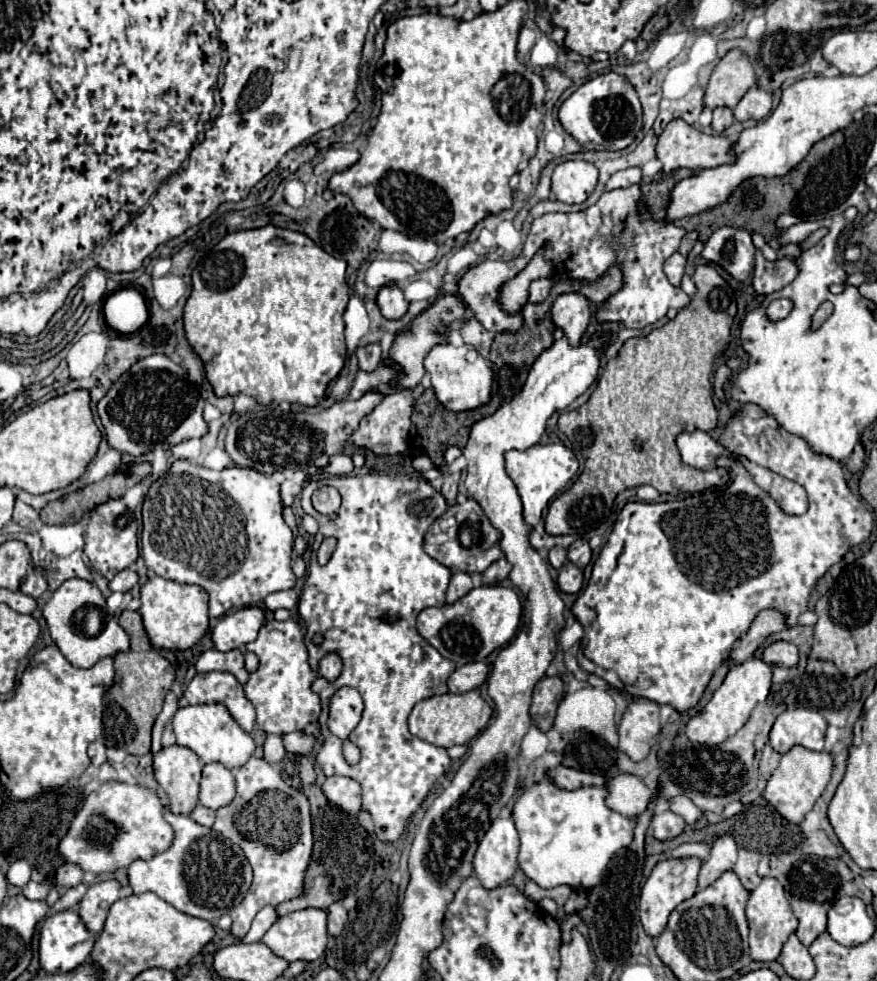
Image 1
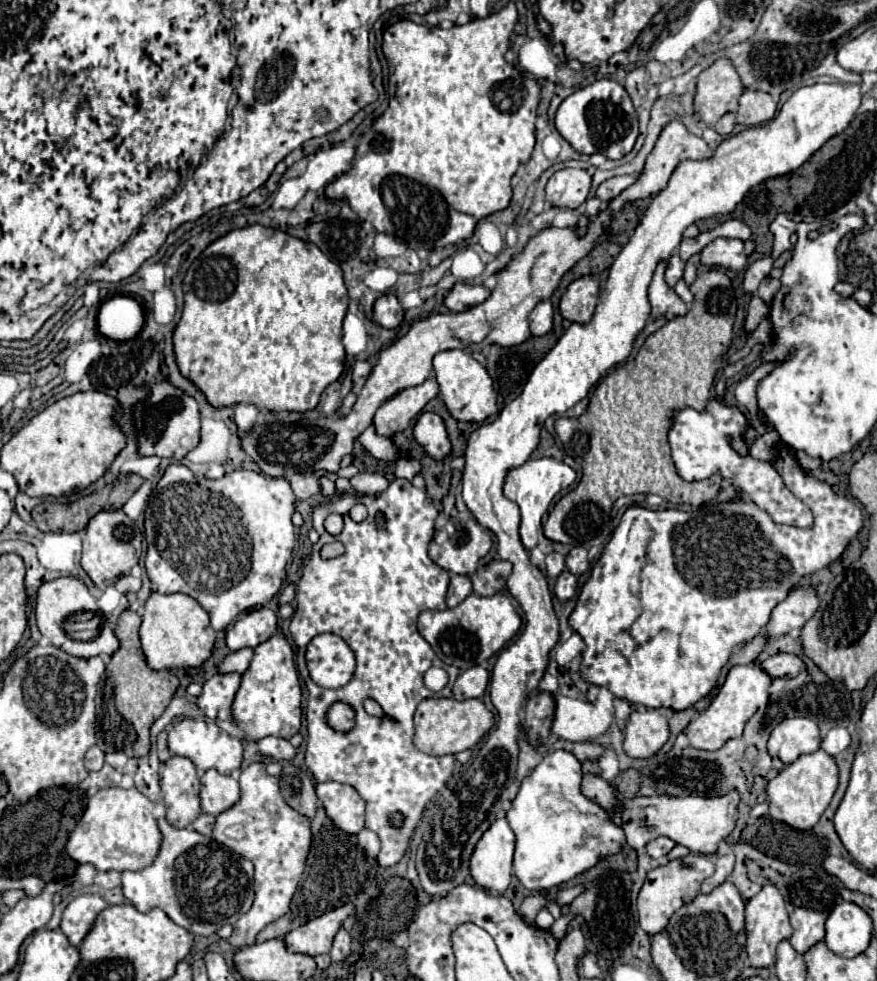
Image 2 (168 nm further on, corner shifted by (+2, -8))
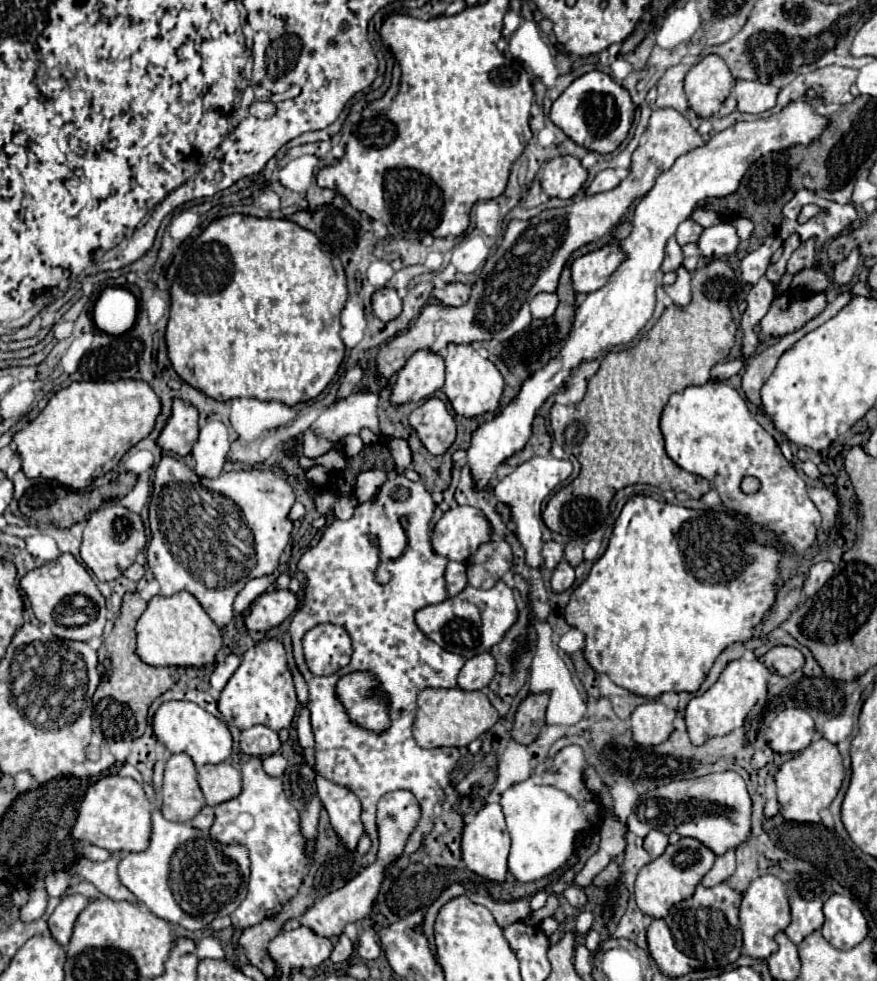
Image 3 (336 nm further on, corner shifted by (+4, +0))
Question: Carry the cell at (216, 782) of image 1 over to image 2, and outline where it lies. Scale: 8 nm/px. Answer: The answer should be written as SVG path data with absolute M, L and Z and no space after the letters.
M207 770L201 776L201 810L205 814L221 814L239 802L239 782L229 774Z

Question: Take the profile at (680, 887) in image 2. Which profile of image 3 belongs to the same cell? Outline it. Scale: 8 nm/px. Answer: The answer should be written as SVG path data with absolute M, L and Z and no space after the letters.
M681 838L677 844L669 844L657 860L641 868L635 880L635 898L639 910L651 918L665 918L673 904L693 896L695 886L709 872L715 858L717 856L695 838Z

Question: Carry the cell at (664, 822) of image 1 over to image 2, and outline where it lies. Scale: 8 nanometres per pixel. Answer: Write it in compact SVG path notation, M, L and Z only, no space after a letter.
M657 838L657 840L653 840L653 842L649 842L647 844L647 854L651 856L651 858L655 858L655 860L659 860L659 858L665 858L669 852L671 852L671 848L675 846L675 842L673 840L669 840L669 838Z

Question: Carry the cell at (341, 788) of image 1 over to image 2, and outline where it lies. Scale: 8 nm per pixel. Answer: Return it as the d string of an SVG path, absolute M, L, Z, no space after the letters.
M317 782L315 792L335 826L347 834L359 834L363 830L365 802L353 786L339 782Z

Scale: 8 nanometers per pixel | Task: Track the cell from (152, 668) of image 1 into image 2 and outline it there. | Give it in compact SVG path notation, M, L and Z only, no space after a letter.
M123 610L115 628L119 638L119 650L111 656L103 678L97 686L97 736L99 746L105 752L121 750L127 756L145 756L151 748L149 726L163 714L169 700L173 698L179 678L173 672L153 672L147 668L141 644L139 644L141 616L133 610Z

